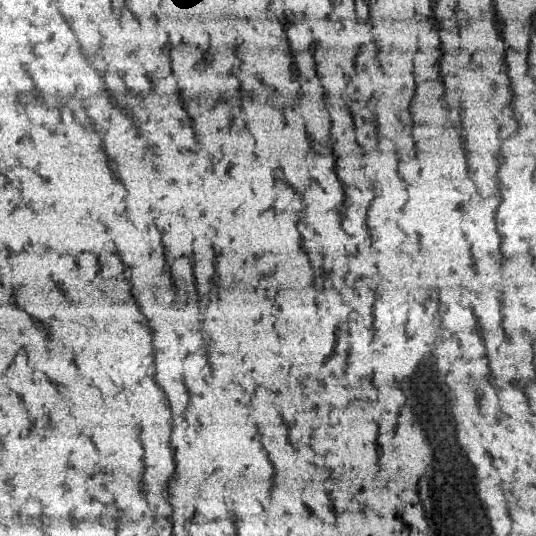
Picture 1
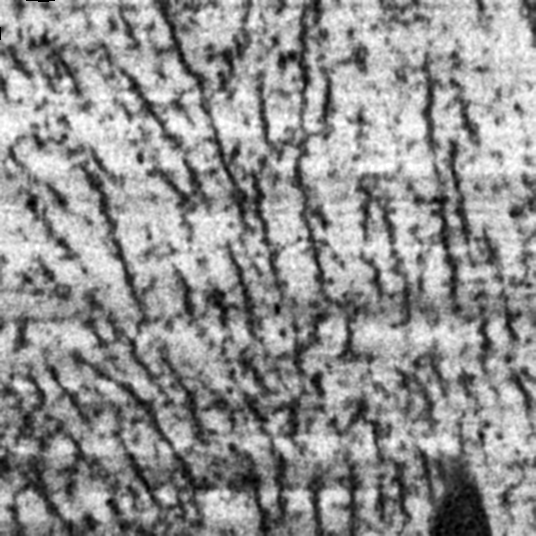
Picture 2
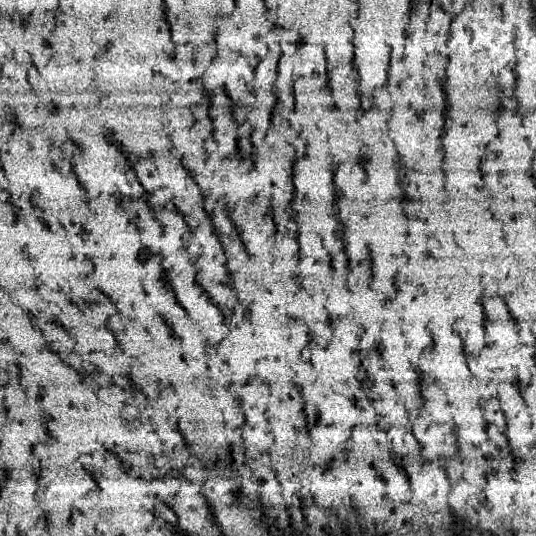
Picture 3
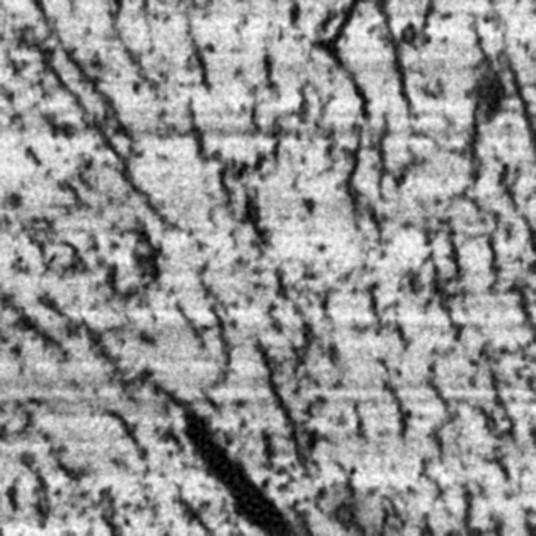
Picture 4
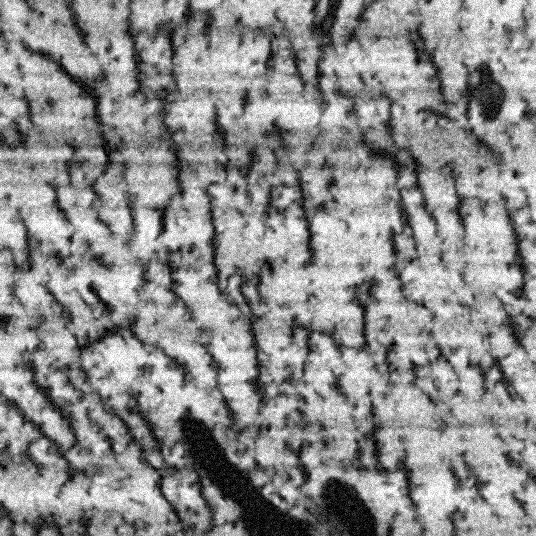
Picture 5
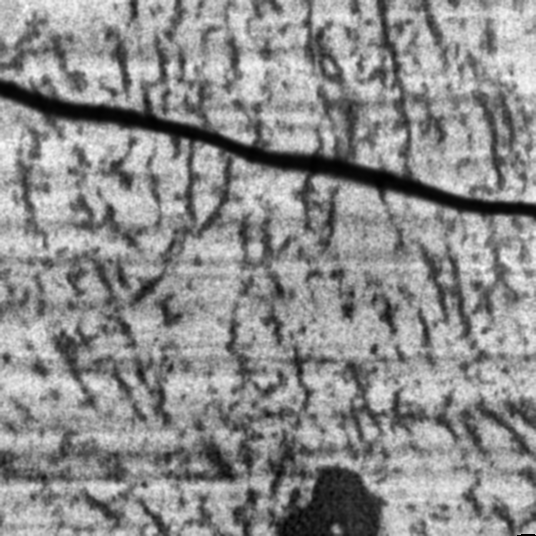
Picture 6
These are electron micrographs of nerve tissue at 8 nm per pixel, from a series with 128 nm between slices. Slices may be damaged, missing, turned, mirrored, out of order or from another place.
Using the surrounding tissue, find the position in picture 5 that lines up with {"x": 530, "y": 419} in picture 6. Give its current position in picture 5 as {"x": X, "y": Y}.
{"x": 528, "y": 430}

